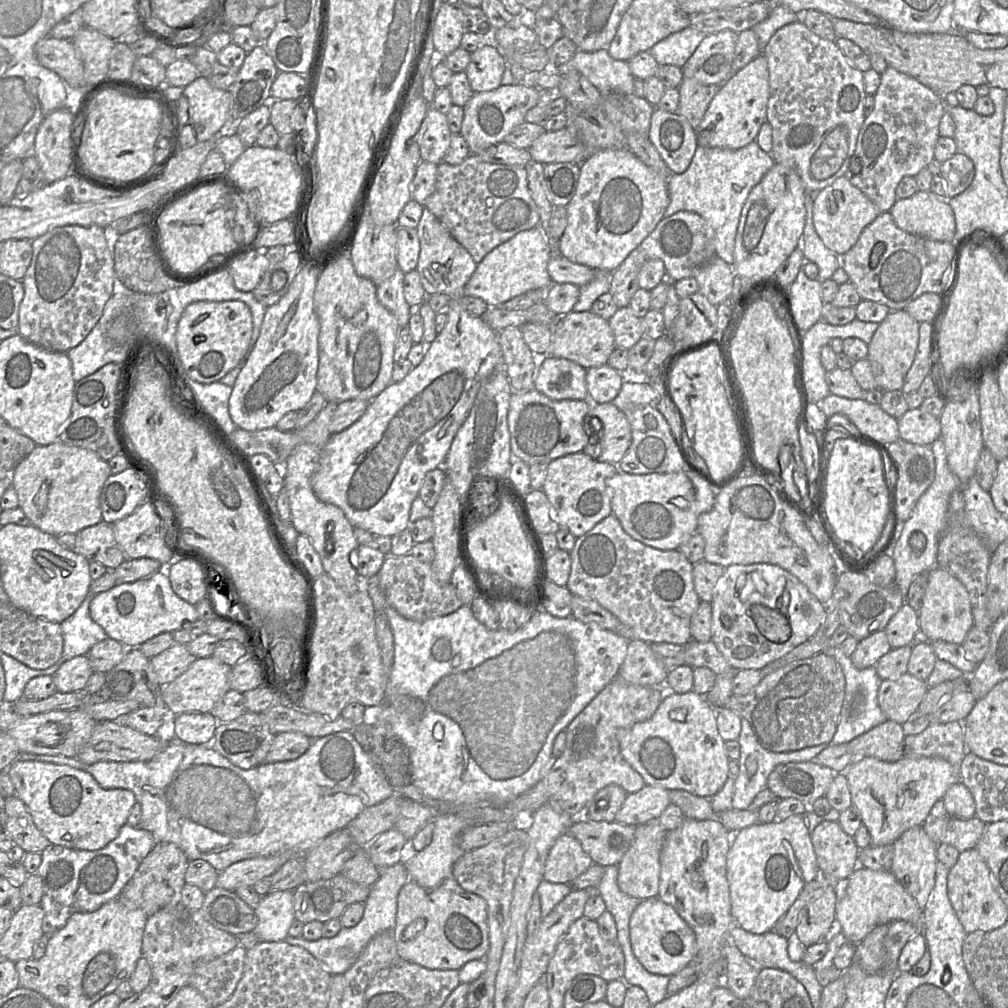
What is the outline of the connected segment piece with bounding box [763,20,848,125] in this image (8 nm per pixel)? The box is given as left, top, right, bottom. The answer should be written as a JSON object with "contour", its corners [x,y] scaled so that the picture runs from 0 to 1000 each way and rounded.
{"contour":[[[792,20],[790,22],[781,24],[774,29],[772,29],[767,36],[764,38],[761,46],[757,49],[757,55],[760,58],[761,64],[762,64],[762,69],[763,69],[763,85],[764,85],[764,92],[763,92],[763,99],[762,99],[762,105],[761,105],[761,120],[763,121],[764,124],[766,124],[766,110],[769,110],[770,104],[772,101],[778,101],[778,105],[782,105],[787,98],[788,95],[795,95],[795,89],[799,90],[800,87],[802,91],[804,92],[805,95],[810,95],[811,92],[816,93],[818,92],[819,94],[819,87],[822,87],[823,91],[823,86],[825,84],[825,78],[827,78],[827,66],[828,64],[831,64],[832,70],[835,70],[837,68],[837,65],[840,64],[840,59],[833,50],[833,48],[830,46],[828,41],[823,41],[819,40],[816,38],[813,38],[810,34],[808,34],[800,25],[798,25],[798,22],[796,20]]]}

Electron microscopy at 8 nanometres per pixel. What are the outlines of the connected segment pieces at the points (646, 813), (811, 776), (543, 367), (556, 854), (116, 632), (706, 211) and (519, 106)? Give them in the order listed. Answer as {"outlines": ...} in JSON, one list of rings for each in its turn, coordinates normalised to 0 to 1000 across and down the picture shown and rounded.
{"outlines":[[[[640,779],[634,785],[622,788],[616,802],[611,807],[610,814],[633,819],[652,813],[665,797],[662,783]]],[[[806,755],[788,756],[772,759],[764,767],[760,782],[774,793],[789,792],[803,801],[811,792],[818,790],[826,772],[827,765]]],[[[538,353],[530,385],[549,397],[583,397],[581,367],[564,356]]],[[[561,825],[553,831],[544,846],[539,872],[548,876],[565,877],[588,857],[576,836]]],[[[163,566],[133,577],[116,579],[96,589],[89,598],[89,611],[107,630],[126,643],[137,643],[153,631],[179,624],[184,617],[197,613],[193,600],[179,593],[171,584]]],[[[749,139],[729,149],[692,143],[682,169],[667,173],[663,179],[664,203],[658,216],[674,209],[694,213],[708,229],[710,254],[727,265],[729,236],[736,206],[745,188],[768,162],[765,154],[758,151]]],[[[513,82],[513,83],[506,83],[506,84],[496,84],[494,87],[487,89],[487,90],[470,92],[470,94],[465,98],[465,100],[459,105],[460,116],[459,116],[459,121],[458,121],[457,130],[456,130],[456,133],[459,135],[459,137],[462,139],[463,143],[465,145],[466,151],[467,152],[475,152],[478,149],[481,149],[482,147],[484,147],[486,145],[489,145],[493,142],[499,141],[501,136],[512,125],[521,121],[521,114],[524,111],[524,109],[531,106],[537,100],[537,98],[540,96],[540,95],[536,95],[536,90],[544,90],[544,89],[537,89],[537,88],[534,88],[534,87],[527,85],[527,84]]]]}

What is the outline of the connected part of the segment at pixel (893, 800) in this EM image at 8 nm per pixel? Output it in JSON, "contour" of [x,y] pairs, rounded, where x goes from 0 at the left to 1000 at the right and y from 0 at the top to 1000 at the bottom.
{"contour":[[[954,716],[924,717],[914,727],[898,729],[898,749],[891,755],[880,756],[858,751],[845,757],[837,769],[841,776],[845,799],[853,807],[855,817],[863,827],[863,839],[886,838],[899,823],[916,818],[923,812],[927,798],[935,794],[944,778],[951,775],[951,760],[958,745]]]}

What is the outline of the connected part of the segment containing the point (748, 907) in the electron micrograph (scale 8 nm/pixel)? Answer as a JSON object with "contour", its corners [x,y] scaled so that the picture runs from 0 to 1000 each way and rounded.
{"contour":[[[798,810],[751,816],[727,827],[720,850],[720,869],[728,916],[747,927],[766,924],[800,877],[813,869]]]}

